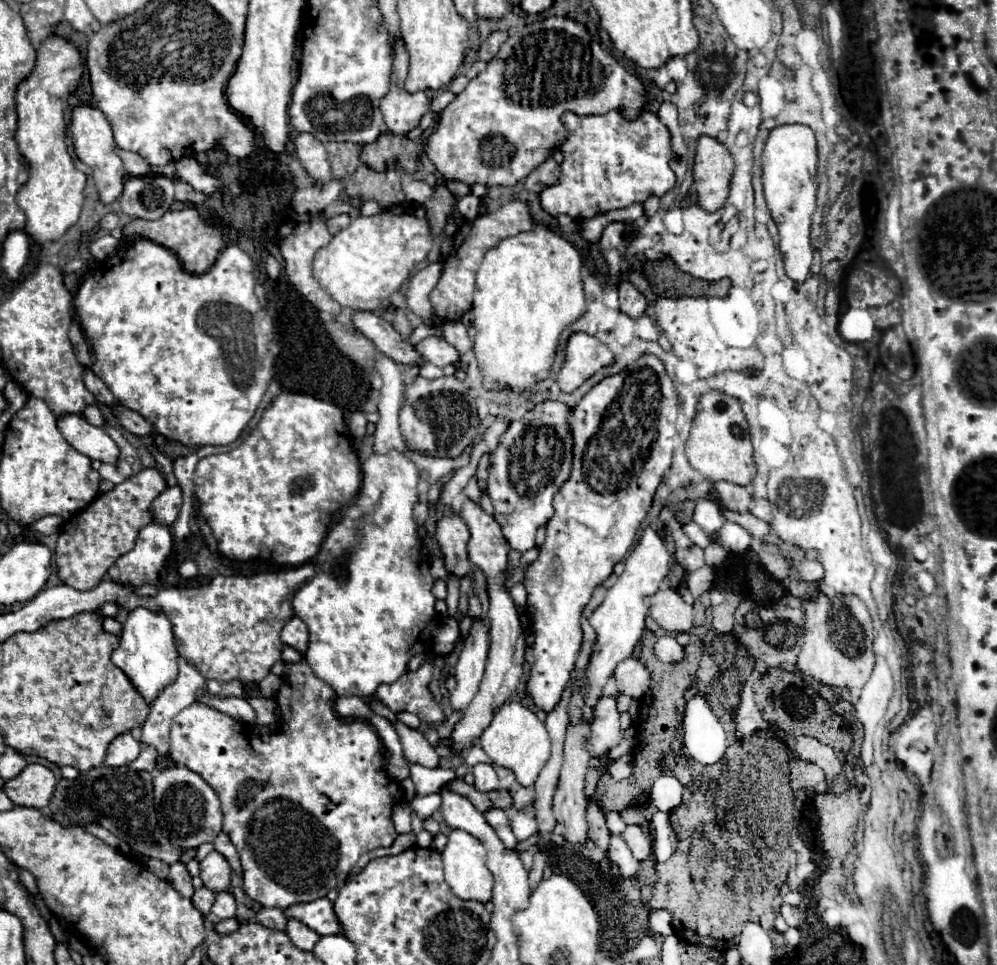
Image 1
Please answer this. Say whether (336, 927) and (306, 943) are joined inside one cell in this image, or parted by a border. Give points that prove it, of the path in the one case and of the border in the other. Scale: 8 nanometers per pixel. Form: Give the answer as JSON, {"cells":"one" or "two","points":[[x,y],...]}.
{"cells":"two","points":[[287,918],[300,920],[306,926],[321,934],[321,936]]}

